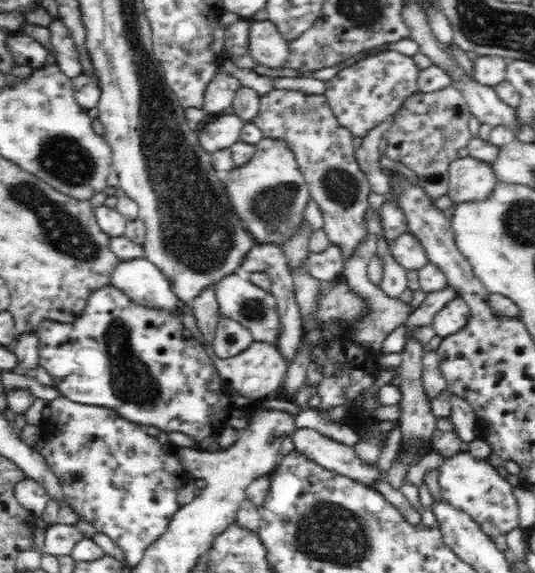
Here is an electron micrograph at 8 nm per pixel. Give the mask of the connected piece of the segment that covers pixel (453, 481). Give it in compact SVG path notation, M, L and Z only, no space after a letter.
M469 451L443 459L439 467L438 483L445 502L469 515L490 538L502 537L507 530L519 528L516 487L509 483L503 470L495 470L487 460L473 457Z

